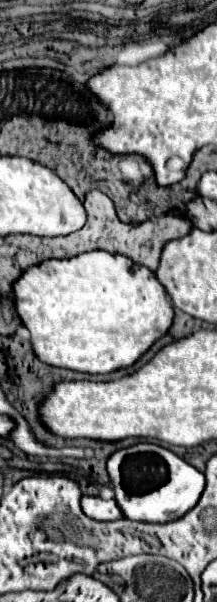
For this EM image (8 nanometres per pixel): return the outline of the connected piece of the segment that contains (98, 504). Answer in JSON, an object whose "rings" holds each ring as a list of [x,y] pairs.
{"rings":[[[83,496],[83,512],[93,520],[119,520],[123,518],[115,500],[103,500],[97,496]]]}

